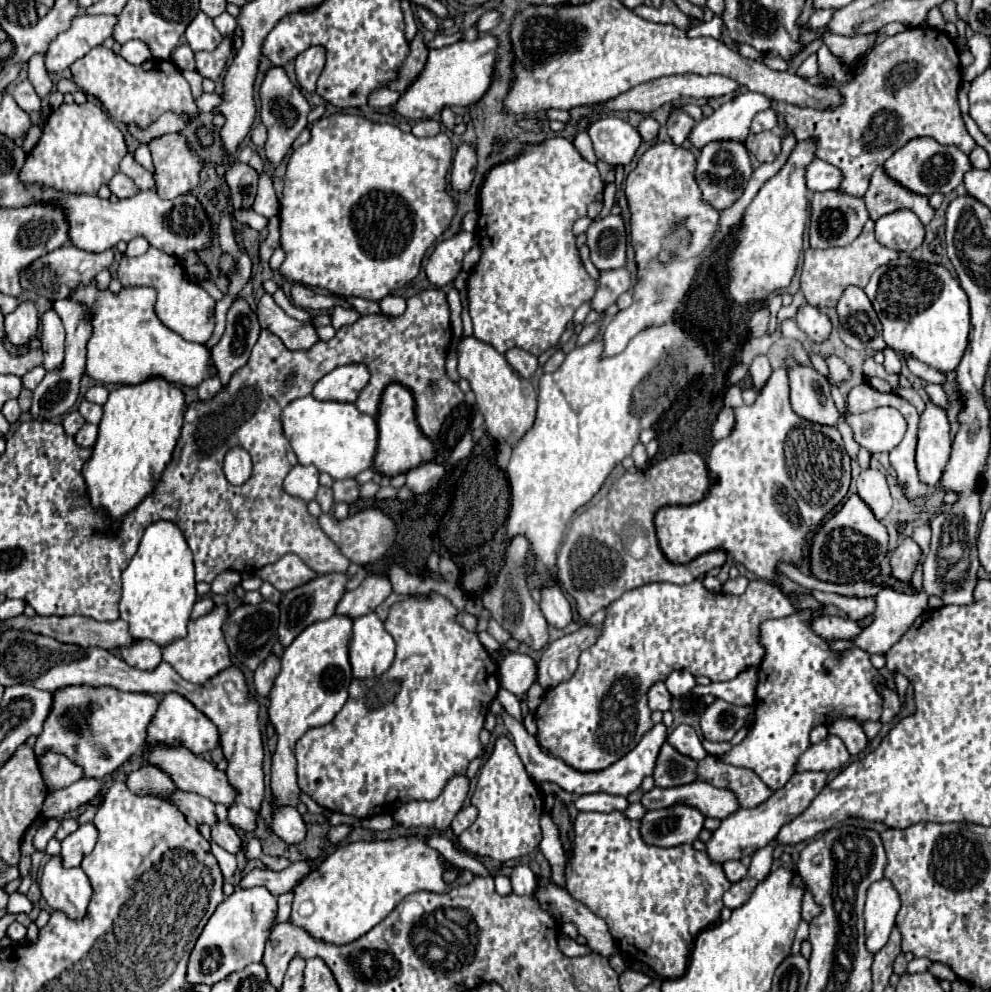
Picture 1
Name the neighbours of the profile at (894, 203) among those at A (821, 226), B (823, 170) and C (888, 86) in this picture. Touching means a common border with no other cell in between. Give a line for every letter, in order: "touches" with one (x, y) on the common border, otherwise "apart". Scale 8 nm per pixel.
A: touches (866, 208)
B: apart
C: touches (869, 181)

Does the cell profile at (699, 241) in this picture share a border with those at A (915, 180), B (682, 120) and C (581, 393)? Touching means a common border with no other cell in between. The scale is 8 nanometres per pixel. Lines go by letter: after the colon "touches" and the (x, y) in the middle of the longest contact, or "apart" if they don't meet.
A: apart
B: touches (675, 143)
C: touches (630, 341)

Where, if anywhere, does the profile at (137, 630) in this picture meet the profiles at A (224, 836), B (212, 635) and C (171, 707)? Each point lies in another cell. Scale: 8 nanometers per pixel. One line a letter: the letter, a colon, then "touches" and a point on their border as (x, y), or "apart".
A: apart
B: touches (179, 638)
C: apart

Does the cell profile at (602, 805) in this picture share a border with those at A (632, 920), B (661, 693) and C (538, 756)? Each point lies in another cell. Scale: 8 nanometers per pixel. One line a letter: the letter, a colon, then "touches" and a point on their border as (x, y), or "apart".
A: touches (601, 811)
B: apart
C: touches (602, 792)

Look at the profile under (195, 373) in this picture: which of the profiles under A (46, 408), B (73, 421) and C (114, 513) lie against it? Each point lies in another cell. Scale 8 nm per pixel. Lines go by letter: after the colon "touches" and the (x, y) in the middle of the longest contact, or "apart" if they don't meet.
A: touches (91, 325)
B: apart
C: touches (151, 378)

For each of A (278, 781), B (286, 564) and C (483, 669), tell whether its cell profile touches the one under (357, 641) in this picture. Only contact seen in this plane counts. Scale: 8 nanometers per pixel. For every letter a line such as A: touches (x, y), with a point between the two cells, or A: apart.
A: touches (347, 649)
B: apart
C: touches (393, 658)

